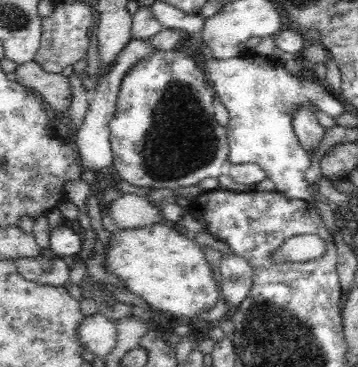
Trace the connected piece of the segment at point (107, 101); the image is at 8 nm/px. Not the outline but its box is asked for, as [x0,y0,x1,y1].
[75,39,157,172]

